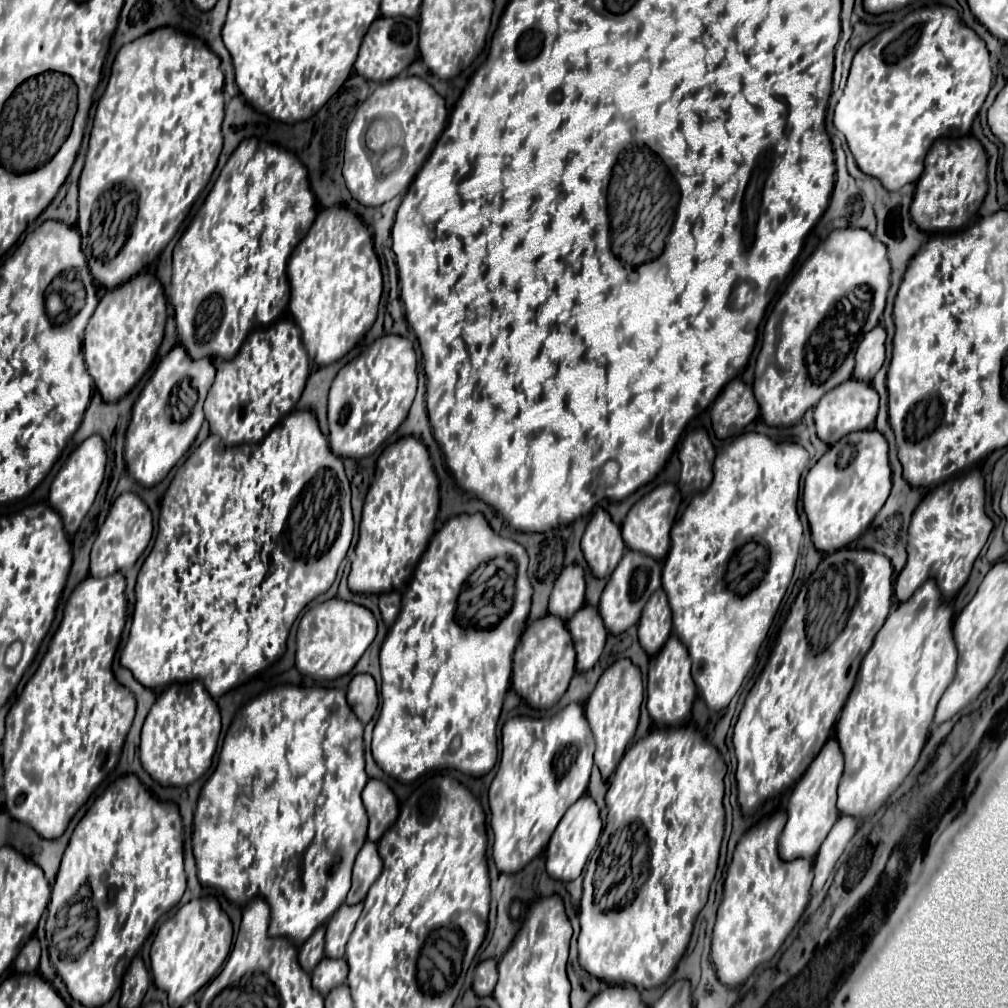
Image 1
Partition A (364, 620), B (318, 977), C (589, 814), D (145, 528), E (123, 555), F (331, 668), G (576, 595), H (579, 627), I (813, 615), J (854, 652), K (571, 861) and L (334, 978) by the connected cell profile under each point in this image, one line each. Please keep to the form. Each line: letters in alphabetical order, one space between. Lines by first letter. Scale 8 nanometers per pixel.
A F
B L
C K
D E
G
H
I J

